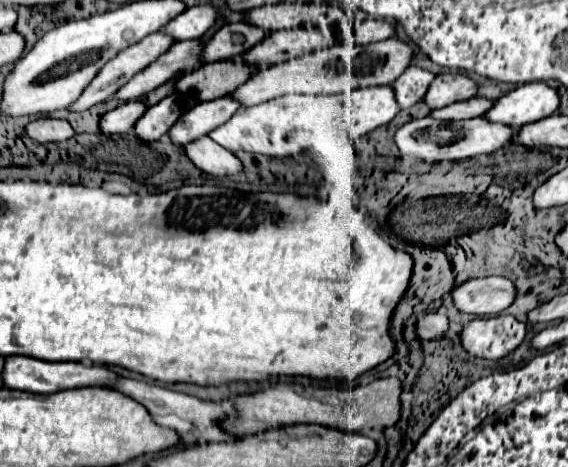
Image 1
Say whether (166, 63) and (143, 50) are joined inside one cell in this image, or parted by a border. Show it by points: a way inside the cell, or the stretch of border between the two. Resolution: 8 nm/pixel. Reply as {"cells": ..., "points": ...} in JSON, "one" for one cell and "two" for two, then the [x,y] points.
{"cells":"two","points":[[106,103],[108,97],[116,93],[138,71],[145,69],[150,63],[156,61],[175,42]]}

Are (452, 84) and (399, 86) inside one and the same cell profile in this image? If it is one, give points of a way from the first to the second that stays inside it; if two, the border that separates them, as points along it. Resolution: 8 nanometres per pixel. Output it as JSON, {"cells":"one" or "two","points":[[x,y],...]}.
{"cells":"two","points":[[421,102],[421,98],[426,94],[426,91],[428,90],[430,83],[432,83],[435,75]]}

